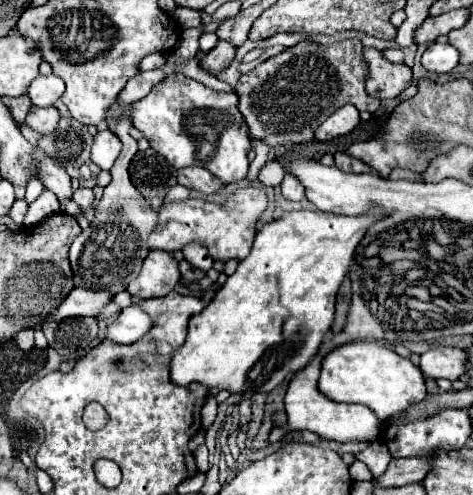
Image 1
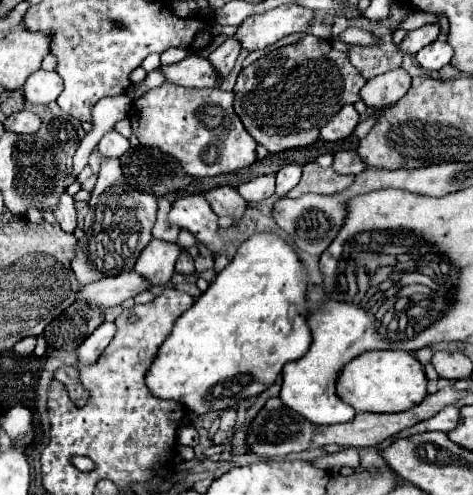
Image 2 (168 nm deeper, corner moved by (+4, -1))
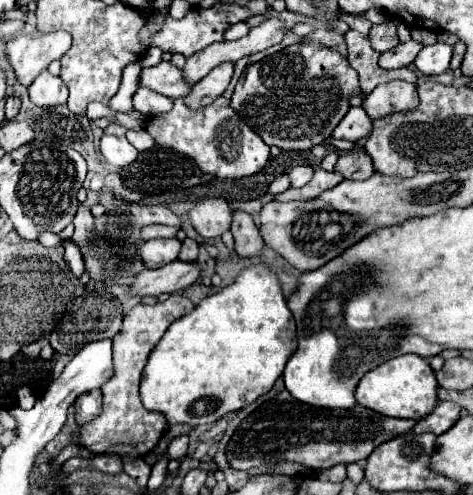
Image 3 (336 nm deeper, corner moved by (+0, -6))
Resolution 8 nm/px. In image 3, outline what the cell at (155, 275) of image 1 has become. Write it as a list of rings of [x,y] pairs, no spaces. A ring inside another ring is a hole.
[[[153,238],[143,242],[141,256],[147,268],[159,268],[163,264],[175,262],[179,256],[181,242],[177,238]]]

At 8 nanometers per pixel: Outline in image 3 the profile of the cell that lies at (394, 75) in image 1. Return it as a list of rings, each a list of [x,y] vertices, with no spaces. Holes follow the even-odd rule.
[[[395,80],[395,82],[381,84],[371,94],[367,94],[363,108],[367,110],[371,120],[377,120],[377,118],[389,116],[393,112],[413,110],[413,108],[417,108],[417,104],[419,104],[417,88],[413,84]]]

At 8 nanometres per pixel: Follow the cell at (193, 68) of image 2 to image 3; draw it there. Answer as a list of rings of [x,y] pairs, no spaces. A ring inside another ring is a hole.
[[[159,62],[157,66],[143,68],[139,76],[139,86],[151,88],[169,98],[183,98],[189,92],[189,84],[183,80],[181,70],[169,62]]]

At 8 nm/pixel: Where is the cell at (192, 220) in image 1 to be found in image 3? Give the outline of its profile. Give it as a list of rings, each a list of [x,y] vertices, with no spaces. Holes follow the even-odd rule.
[[[223,198],[205,200],[189,212],[193,228],[205,238],[219,238],[231,228],[231,208]]]

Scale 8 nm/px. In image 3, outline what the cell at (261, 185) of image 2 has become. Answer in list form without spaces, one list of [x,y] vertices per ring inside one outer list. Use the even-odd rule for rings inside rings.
[[[281,174],[279,178],[273,180],[273,184],[269,186],[269,194],[279,194],[279,192],[285,192],[291,188],[291,182],[289,182],[289,176],[287,174]]]

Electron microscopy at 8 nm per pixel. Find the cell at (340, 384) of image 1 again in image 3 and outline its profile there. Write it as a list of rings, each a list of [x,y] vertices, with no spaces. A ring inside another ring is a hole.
[[[403,354],[399,358],[387,360],[385,364],[377,366],[375,370],[367,372],[355,392],[355,398],[359,404],[393,418],[411,418],[421,420],[427,414],[431,414],[437,406],[437,378],[433,368],[429,366],[429,360],[419,358],[417,354]]]

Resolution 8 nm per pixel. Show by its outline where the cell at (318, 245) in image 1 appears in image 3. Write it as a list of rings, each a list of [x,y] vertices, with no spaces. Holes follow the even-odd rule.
[[[257,264],[243,270],[231,286],[217,290],[203,298],[193,312],[175,320],[159,344],[149,354],[147,366],[141,378],[141,400],[149,412],[161,412],[169,426],[187,424],[197,428],[201,424],[213,424],[229,412],[237,412],[243,406],[255,402],[261,394],[269,392],[275,380],[283,374],[283,368],[297,348],[295,320],[287,308],[285,296],[277,282],[277,276],[269,268]]]

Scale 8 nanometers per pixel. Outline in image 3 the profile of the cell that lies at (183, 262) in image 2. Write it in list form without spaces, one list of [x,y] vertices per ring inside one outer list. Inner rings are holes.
[[[185,238],[183,240],[183,246],[181,246],[181,252],[179,252],[179,260],[187,260],[187,262],[191,262],[191,260],[197,260],[197,242],[195,240],[191,240],[191,238]]]

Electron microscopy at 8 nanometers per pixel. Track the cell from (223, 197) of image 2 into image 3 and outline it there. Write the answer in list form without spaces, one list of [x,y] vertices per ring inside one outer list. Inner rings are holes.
[[[233,212],[233,226],[231,226],[233,238],[235,238],[235,250],[239,258],[253,258],[261,256],[263,252],[263,238],[253,224],[253,218],[245,212]]]

